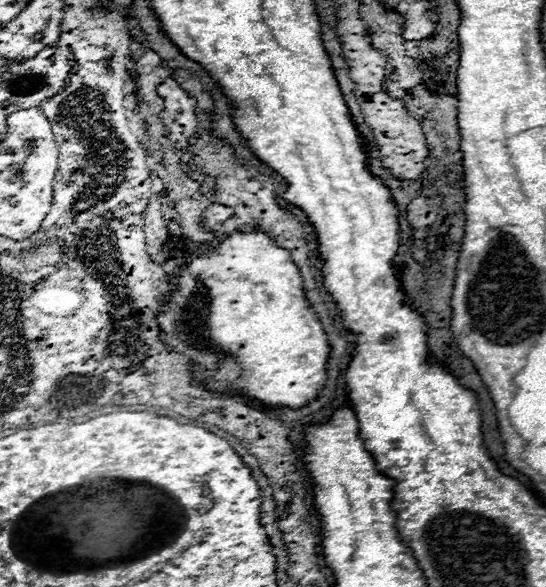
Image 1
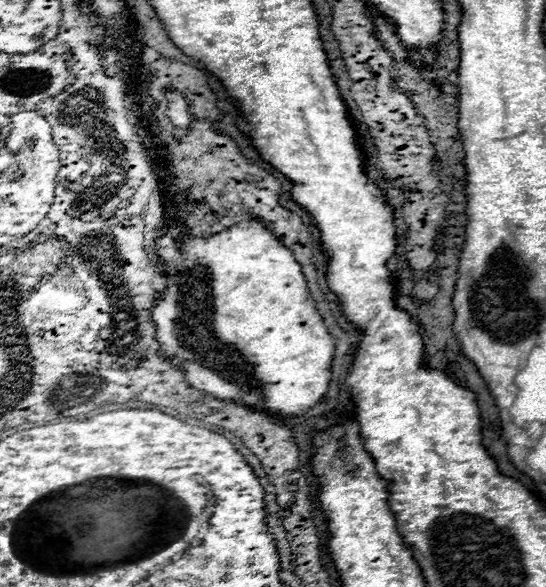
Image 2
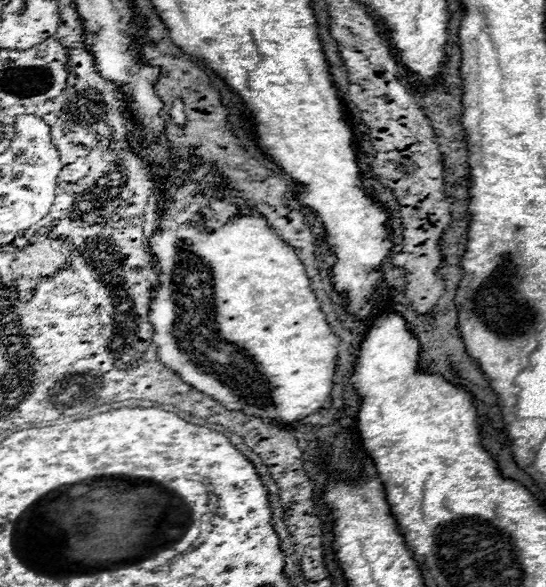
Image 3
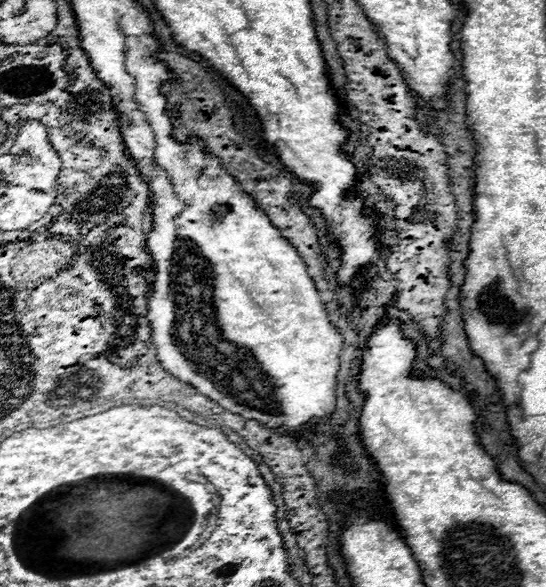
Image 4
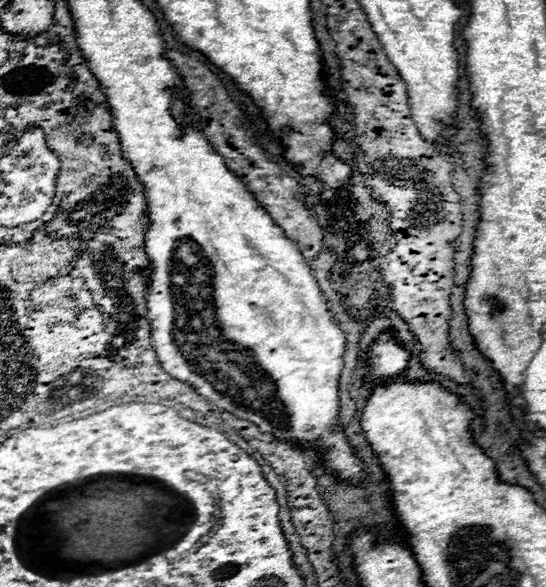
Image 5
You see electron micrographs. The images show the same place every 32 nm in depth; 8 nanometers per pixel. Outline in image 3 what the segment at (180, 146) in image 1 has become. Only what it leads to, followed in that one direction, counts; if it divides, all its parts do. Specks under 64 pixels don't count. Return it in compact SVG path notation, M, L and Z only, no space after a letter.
M176 98L172 104L170 104L170 110L168 110L168 116L174 120L174 124L178 126L184 126L186 124L186 114L184 114L184 102L180 98Z

